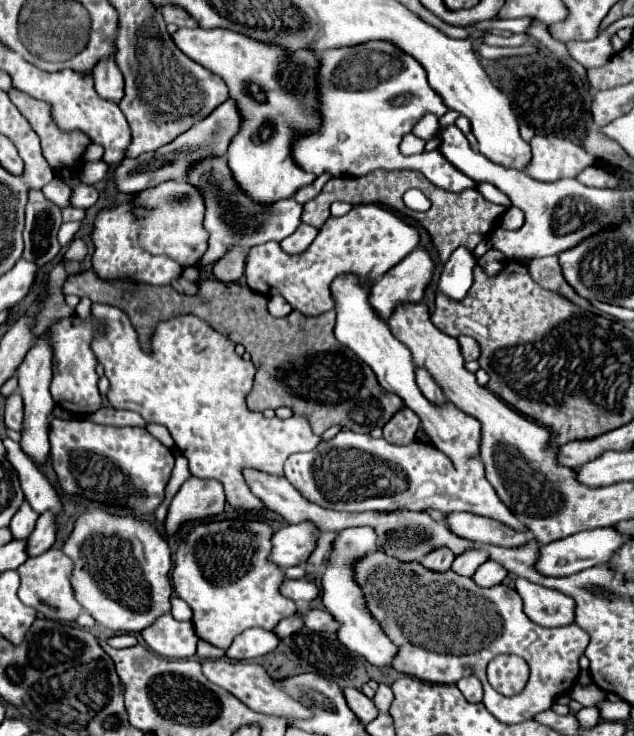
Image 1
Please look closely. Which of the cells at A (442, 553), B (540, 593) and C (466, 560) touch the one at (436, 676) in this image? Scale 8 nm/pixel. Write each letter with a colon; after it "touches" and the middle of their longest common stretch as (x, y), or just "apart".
A: touches (433, 569)
B: touches (532, 620)
C: touches (460, 573)

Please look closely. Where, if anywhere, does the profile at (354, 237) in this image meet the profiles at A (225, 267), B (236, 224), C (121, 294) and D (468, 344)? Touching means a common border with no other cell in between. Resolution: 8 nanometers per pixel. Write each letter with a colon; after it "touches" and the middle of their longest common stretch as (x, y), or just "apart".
A: touches (245, 264)
B: touches (263, 243)
C: touches (311, 316)
D: apart

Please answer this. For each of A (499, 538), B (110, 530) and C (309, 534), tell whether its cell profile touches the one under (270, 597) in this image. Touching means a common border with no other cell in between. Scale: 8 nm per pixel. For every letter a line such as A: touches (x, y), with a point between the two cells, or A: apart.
A: apart
B: touches (171, 578)
C: touches (270, 554)

